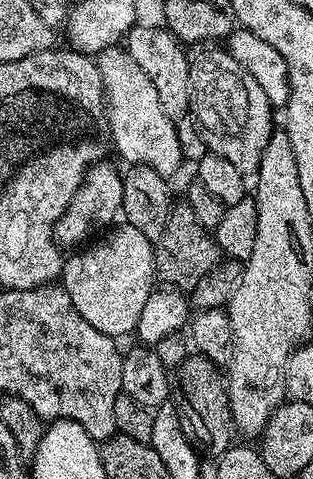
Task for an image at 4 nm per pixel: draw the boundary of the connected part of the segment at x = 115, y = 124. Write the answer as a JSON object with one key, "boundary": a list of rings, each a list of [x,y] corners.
{"boundary":[[[124,46],[107,48],[96,56],[96,61],[99,77],[103,77],[112,150],[118,151],[126,159],[126,164],[151,165],[155,173],[173,177],[183,166],[177,124],[163,113],[163,105],[159,105],[159,93],[155,93],[155,85],[151,85],[147,73],[143,73],[143,69],[135,65],[135,57],[131,57]]]}

